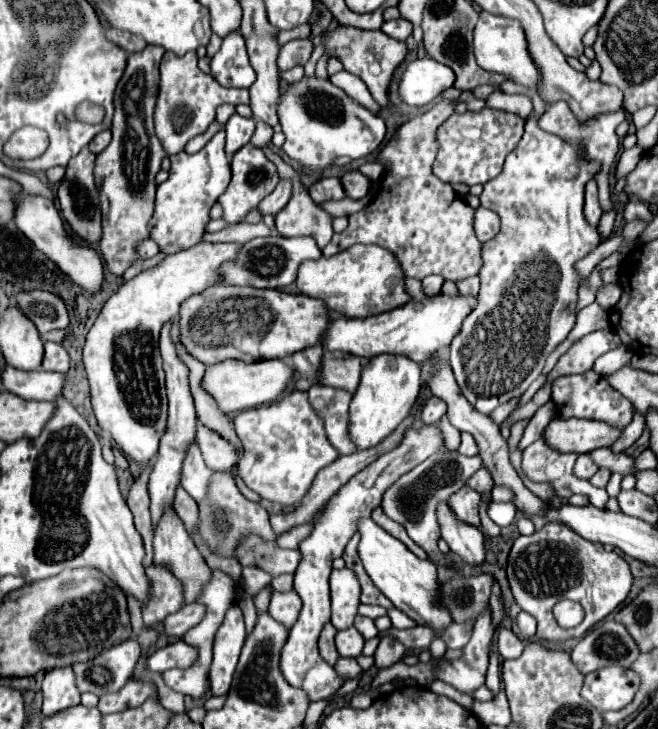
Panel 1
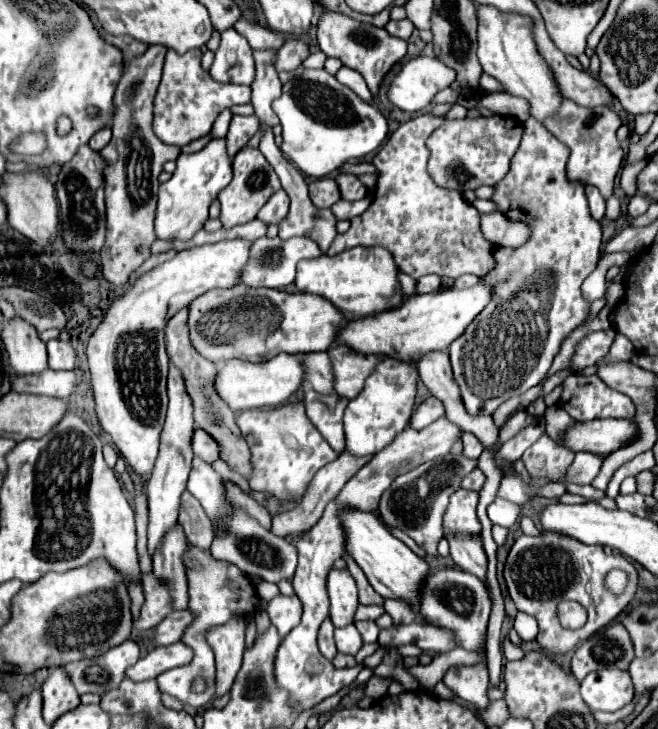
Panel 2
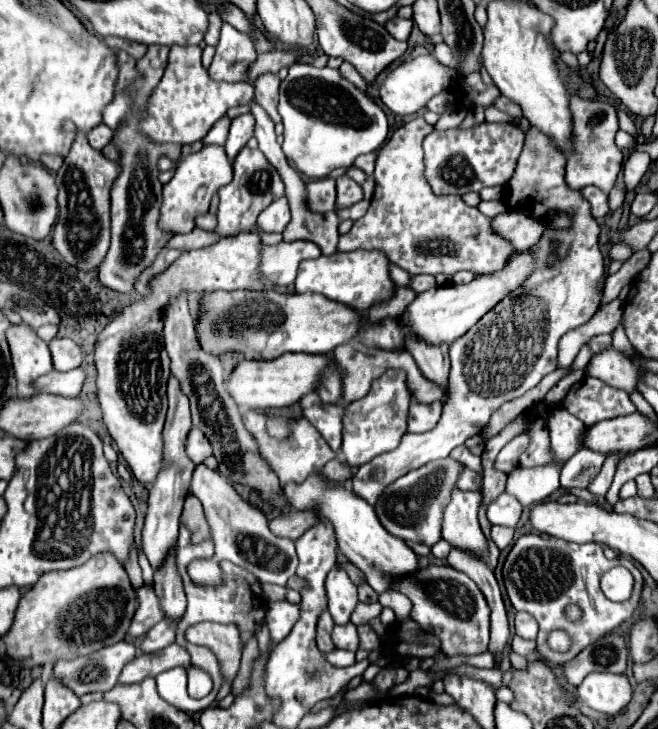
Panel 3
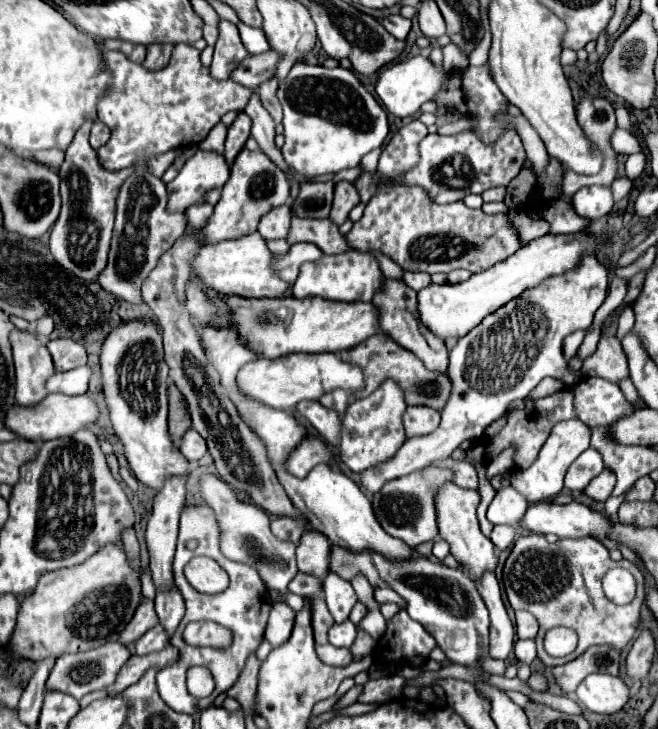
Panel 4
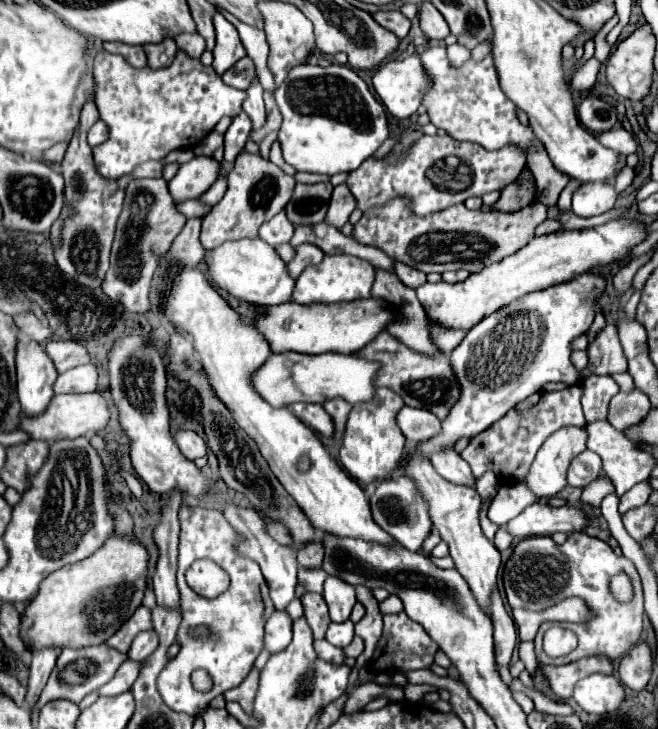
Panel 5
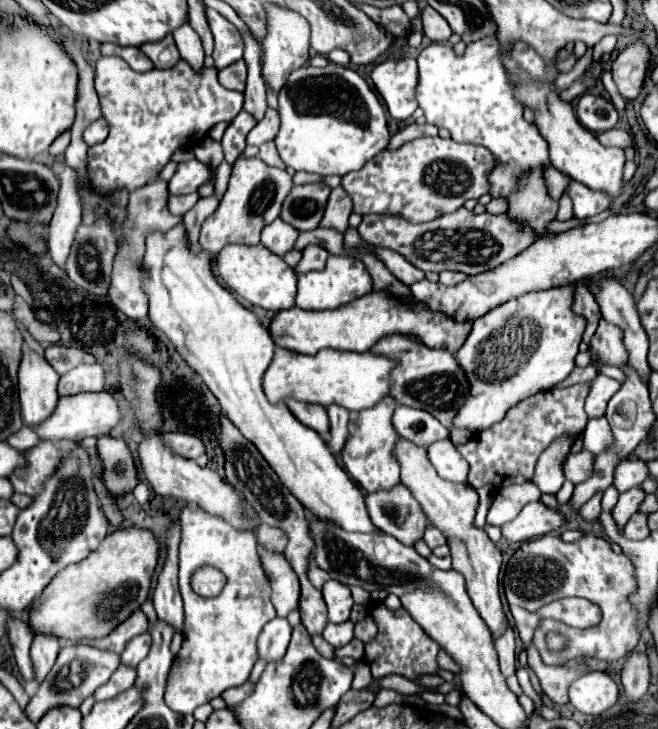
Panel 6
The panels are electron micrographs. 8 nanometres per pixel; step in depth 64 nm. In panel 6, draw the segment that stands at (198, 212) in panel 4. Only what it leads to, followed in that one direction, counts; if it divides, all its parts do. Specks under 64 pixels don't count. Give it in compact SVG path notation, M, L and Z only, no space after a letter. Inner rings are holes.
M168 194L168 210L176 216L182 216L184 212L188 212L188 208L192 208L196 204L200 196L174 196Z

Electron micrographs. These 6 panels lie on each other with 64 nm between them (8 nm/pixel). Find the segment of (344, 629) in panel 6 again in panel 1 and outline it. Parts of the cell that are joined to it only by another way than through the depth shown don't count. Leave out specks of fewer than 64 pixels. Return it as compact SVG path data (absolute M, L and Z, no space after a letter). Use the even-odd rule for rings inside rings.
M354 626L336 632L336 648L338 648L340 656L356 658L362 652L362 646L364 646L364 638L360 636L360 632Z

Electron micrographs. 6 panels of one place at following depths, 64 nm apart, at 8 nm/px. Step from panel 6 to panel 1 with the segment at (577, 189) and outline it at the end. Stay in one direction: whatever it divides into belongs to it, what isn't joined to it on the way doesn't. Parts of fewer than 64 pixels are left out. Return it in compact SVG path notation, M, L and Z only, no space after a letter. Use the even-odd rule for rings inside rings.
M590 180L586 184L586 204L584 204L584 214L586 214L586 220L590 224L598 224L600 222L600 216L602 216L602 208L600 208L600 202L598 202L598 188L596 188L596 182Z

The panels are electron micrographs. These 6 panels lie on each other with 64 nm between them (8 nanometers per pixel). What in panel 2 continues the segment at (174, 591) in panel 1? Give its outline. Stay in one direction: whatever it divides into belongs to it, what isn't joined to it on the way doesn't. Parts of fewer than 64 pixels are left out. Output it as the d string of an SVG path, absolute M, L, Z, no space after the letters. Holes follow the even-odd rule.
M154 574L142 576L142 592L144 592L144 604L142 604L140 616L134 620L134 628L150 630L156 624L160 624L164 616L172 612L170 596L168 596L168 590L158 582Z

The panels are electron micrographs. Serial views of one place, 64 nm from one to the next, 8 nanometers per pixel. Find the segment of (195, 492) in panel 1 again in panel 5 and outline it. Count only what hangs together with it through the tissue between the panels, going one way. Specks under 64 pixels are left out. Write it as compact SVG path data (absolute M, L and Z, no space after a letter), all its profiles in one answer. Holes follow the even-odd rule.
M232 502L230 504L224 504L222 508L226 520L230 522L232 528L236 528L236 532L240 536L244 536L244 544L240 544L240 552L244 552L246 556L250 556L252 560L256 560L260 564L260 570L270 586L270 598L276 606L276 610L286 610L286 606L296 598L296 584L298 584L298 562L296 562L296 552L292 546L280 546L276 544L266 532L264 532L264 526L266 522L260 518L260 514L254 510L254 508L240 508L240 506L234 506Z

